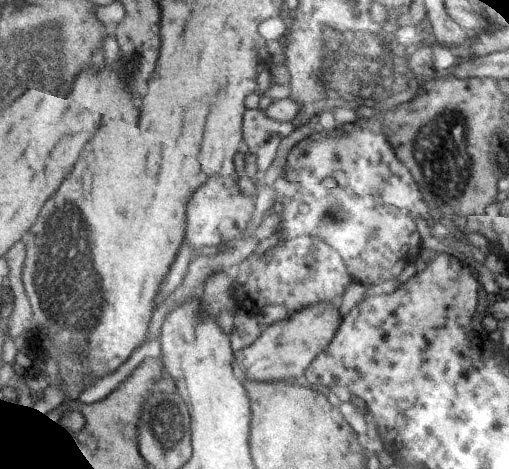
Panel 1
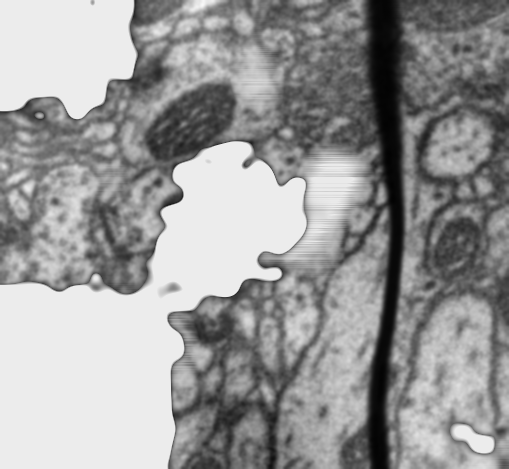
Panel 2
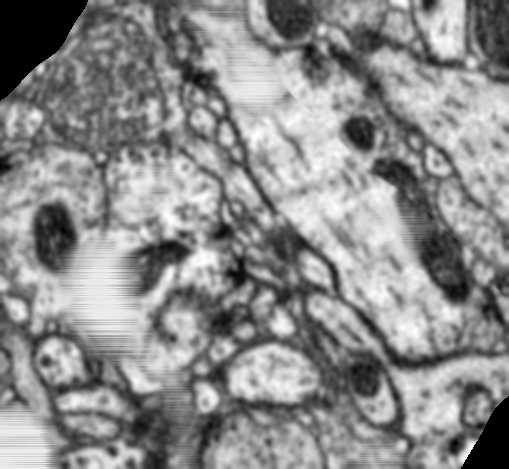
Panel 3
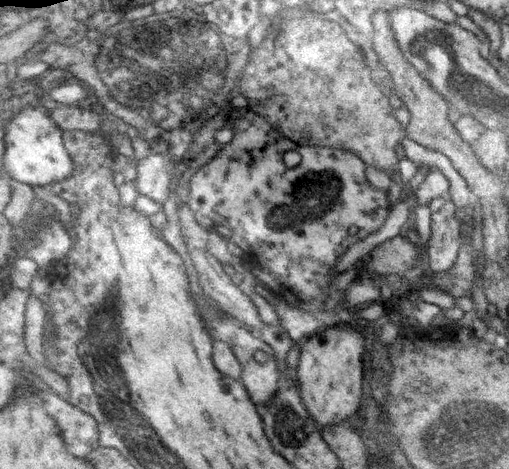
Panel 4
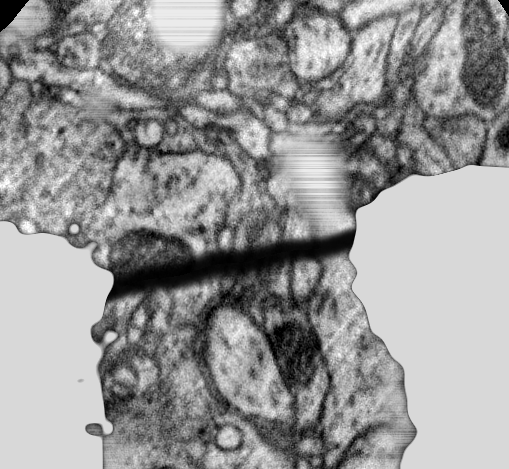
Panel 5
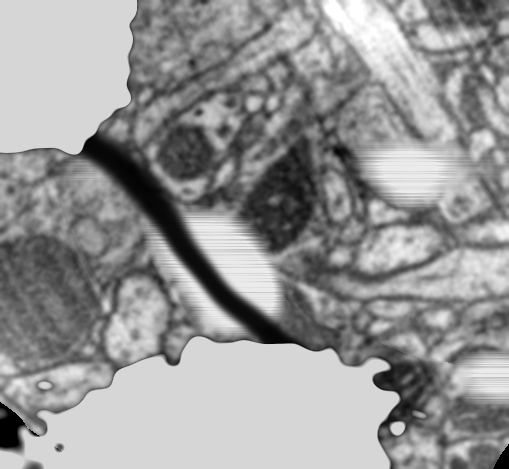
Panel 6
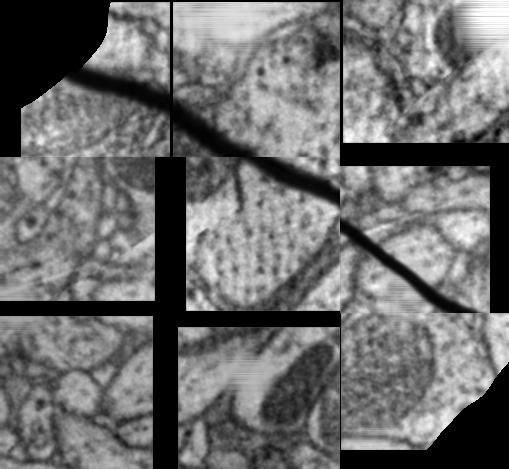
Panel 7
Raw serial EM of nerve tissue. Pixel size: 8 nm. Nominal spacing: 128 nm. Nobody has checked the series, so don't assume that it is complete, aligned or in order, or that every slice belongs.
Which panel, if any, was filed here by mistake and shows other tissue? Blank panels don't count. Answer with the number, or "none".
7

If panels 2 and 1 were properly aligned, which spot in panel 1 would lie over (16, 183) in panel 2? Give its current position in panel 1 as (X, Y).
(494, 301)

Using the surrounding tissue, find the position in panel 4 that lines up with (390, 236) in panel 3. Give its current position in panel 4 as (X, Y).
(161, 393)

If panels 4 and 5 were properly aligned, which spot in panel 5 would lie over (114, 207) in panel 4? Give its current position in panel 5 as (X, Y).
(292, 123)

